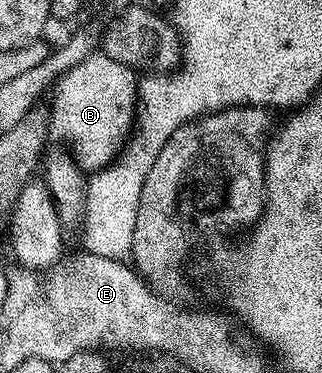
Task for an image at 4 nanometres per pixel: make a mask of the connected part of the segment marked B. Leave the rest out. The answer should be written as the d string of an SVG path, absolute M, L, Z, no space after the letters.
M96 52L65 72L53 86L49 109L51 112L51 129L54 137L64 138L71 142L73 157L84 171L103 170L115 161L119 151L123 149L135 120L135 100L137 97L137 74L130 66L117 64L108 54Z

